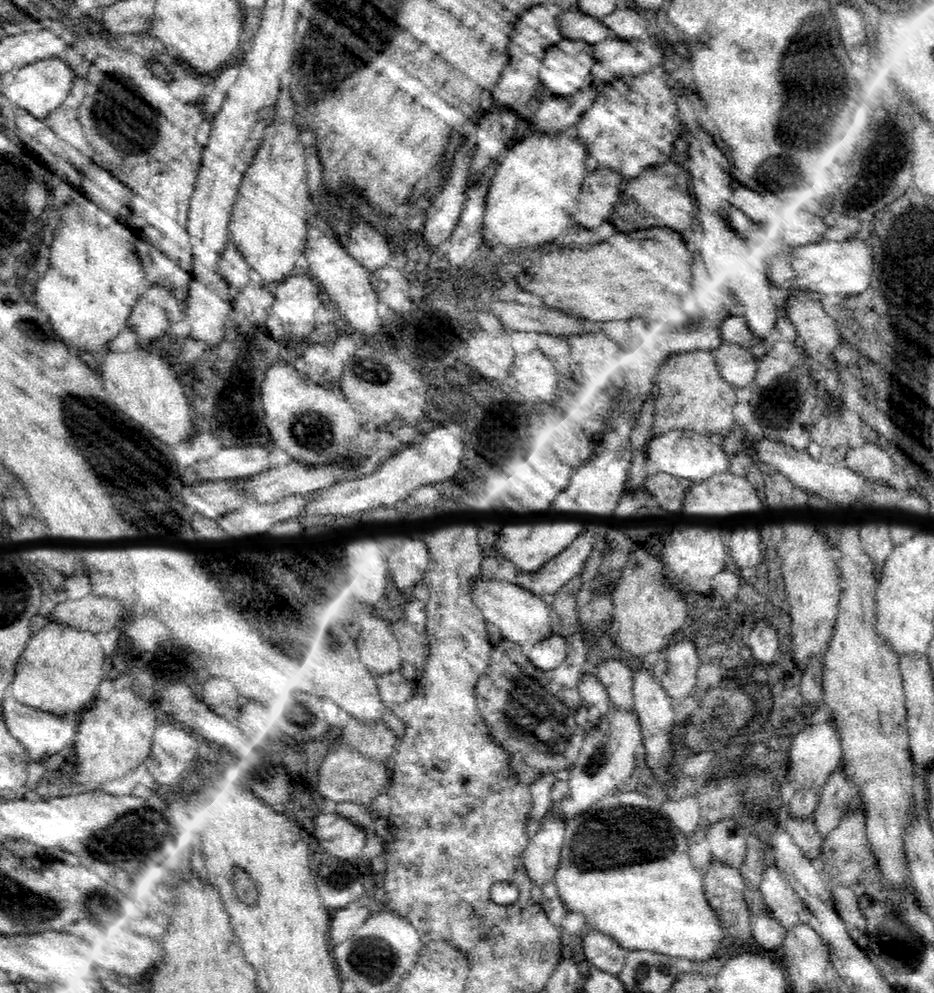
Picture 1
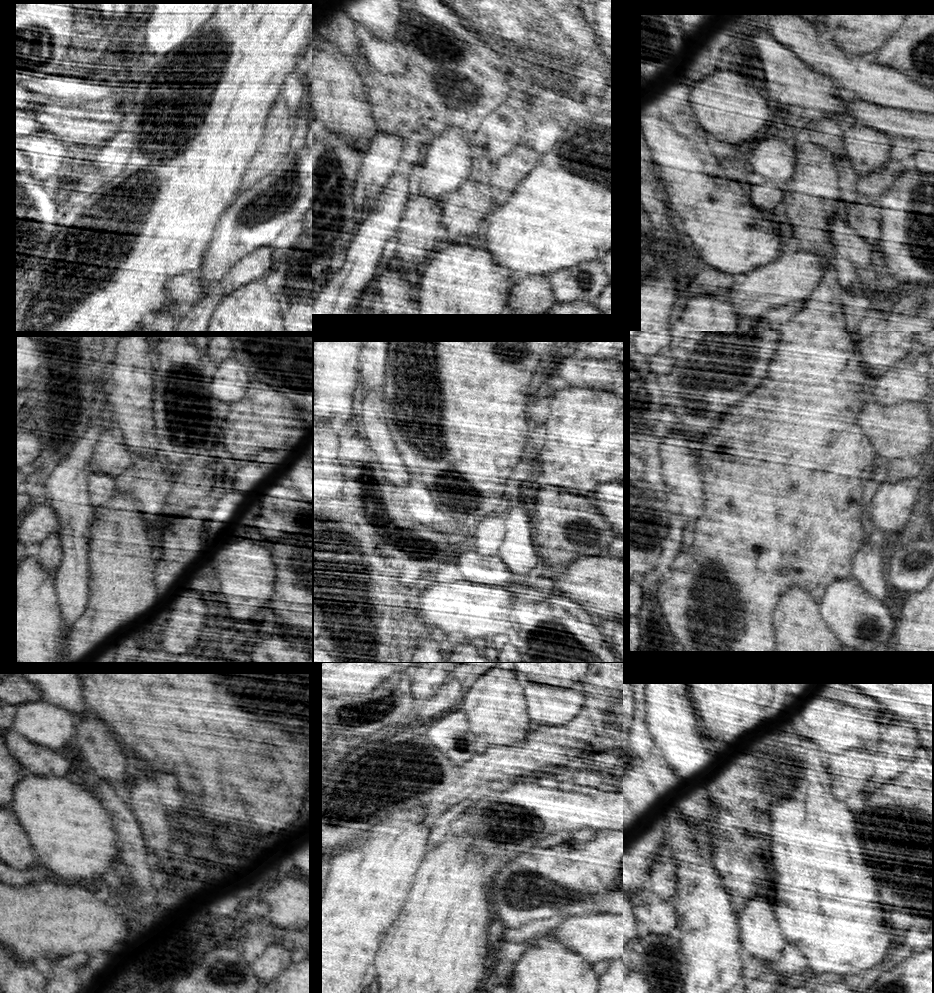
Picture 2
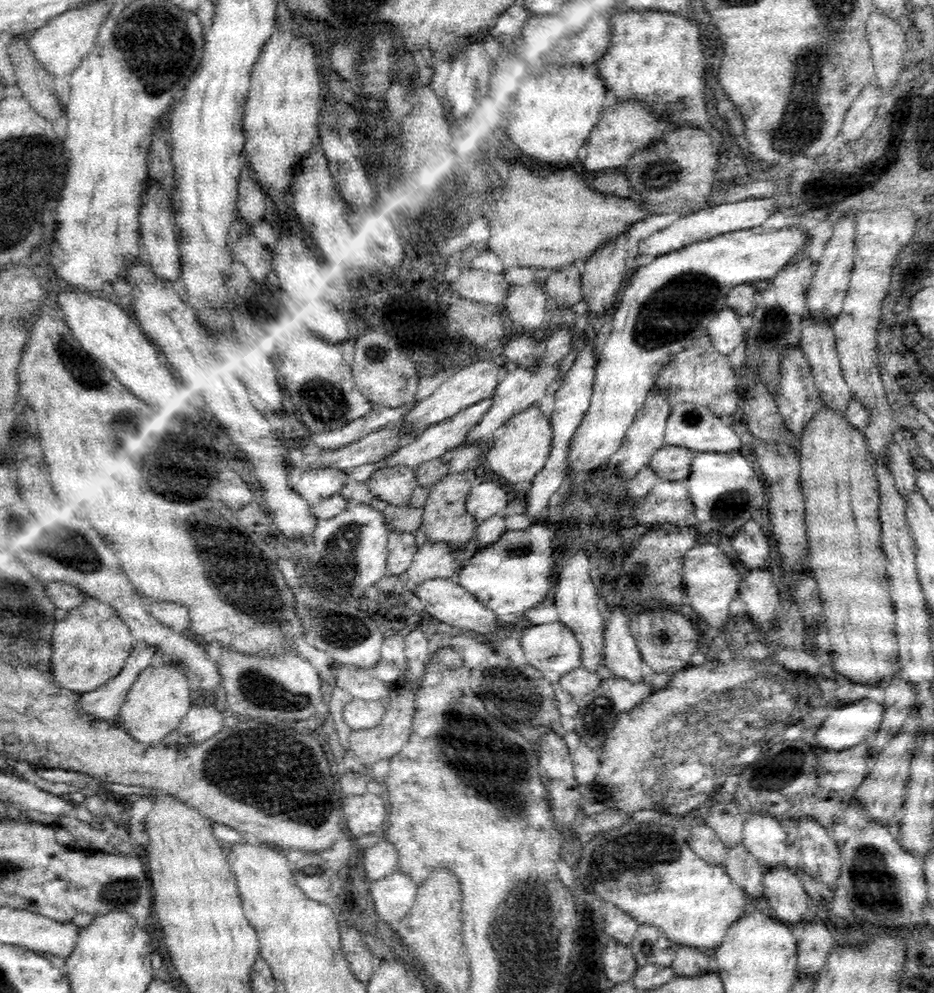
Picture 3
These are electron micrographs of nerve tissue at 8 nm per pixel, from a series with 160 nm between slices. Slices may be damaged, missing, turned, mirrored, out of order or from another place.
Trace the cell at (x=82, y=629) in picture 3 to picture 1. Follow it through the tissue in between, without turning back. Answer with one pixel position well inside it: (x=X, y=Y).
(x=60, y=669)

